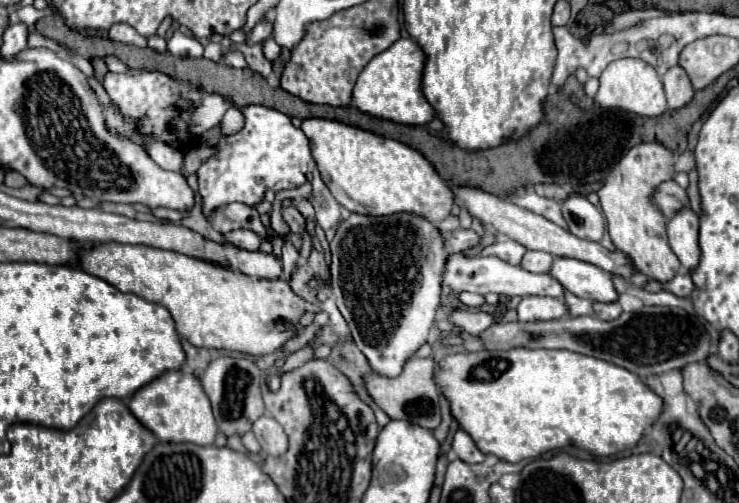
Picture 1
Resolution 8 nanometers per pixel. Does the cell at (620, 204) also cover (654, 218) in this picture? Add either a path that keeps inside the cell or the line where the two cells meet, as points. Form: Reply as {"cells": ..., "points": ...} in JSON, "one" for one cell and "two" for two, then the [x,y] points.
{"cells":"one","points":[[639,215]]}

